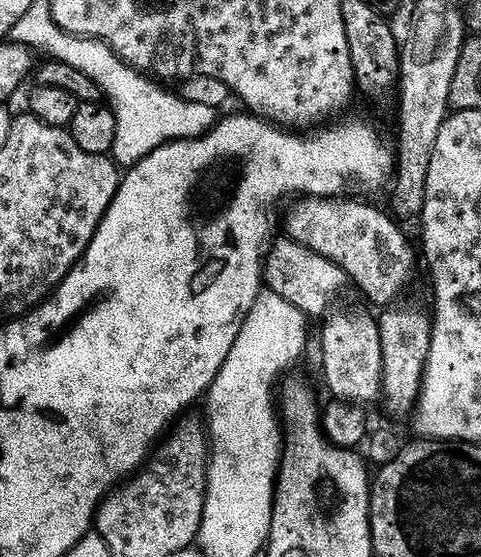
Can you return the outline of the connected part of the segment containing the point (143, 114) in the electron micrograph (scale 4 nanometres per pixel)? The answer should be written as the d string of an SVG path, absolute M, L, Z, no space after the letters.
M41 20L41 28L33 28L33 32L29 32L29 40L33 40L29 48L46 48L51 54L50 57L71 66L79 65L80 72L87 74L97 83L107 100L109 96L108 103L113 109L117 123L117 137L111 156L122 169L132 168L165 144L171 144L175 140L195 140L206 135L213 125L218 123L218 109L191 102L185 99L184 95L177 93L176 96L175 93L160 88L155 81L145 77L148 75L144 71L132 68L128 62L122 60L108 44L84 38L73 44L75 39L76 36L69 35L62 28L49 28L49 24Z

